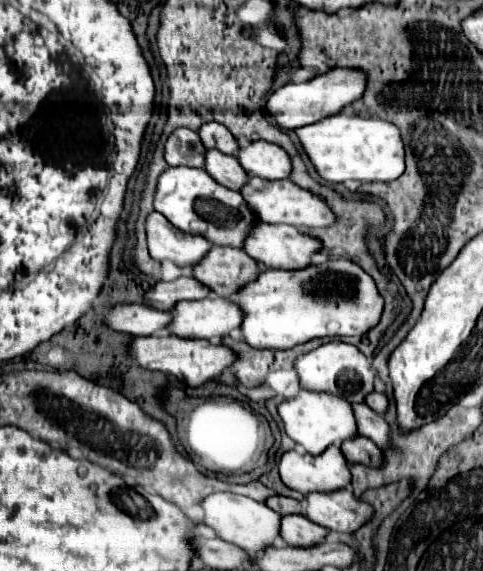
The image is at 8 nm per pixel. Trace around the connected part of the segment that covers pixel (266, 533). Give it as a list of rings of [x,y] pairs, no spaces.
[[[214,492],[200,502],[200,508],[204,510],[202,524],[212,528],[218,538],[222,538],[246,552],[258,554],[266,546],[278,542],[280,514],[276,514],[264,502],[256,502],[256,500],[250,500],[246,496],[232,494],[232,492]]]

